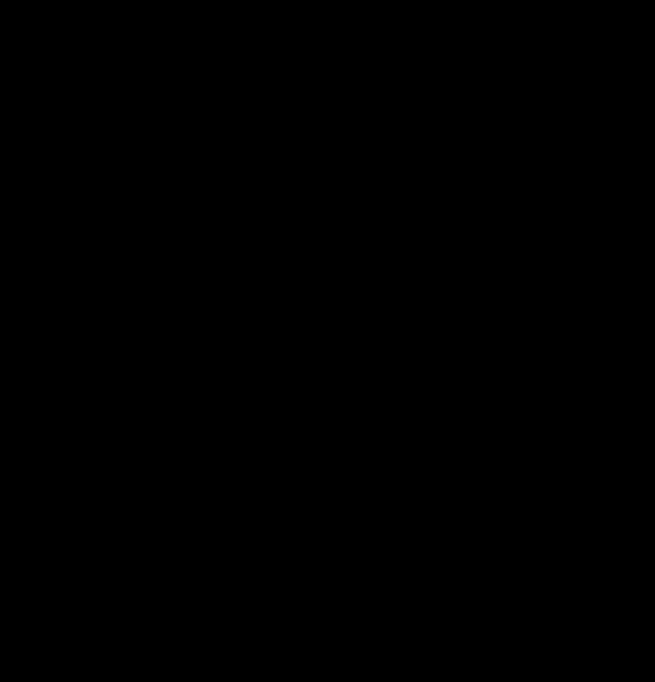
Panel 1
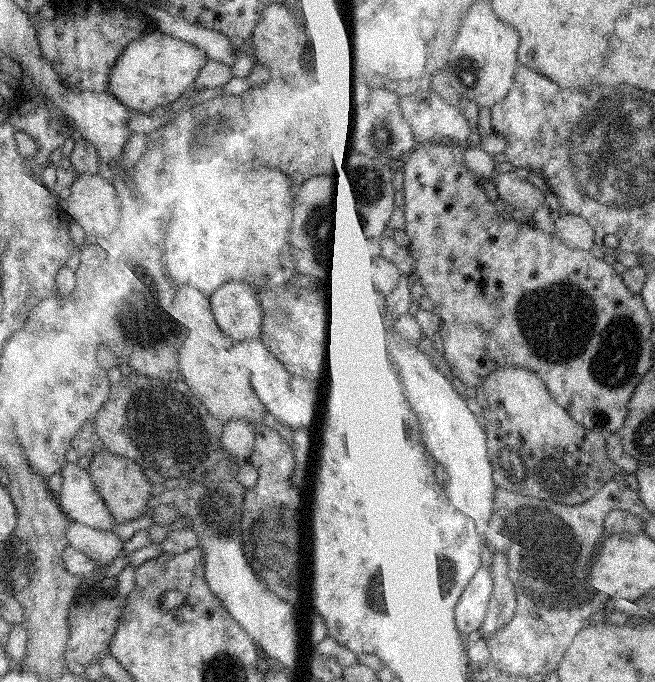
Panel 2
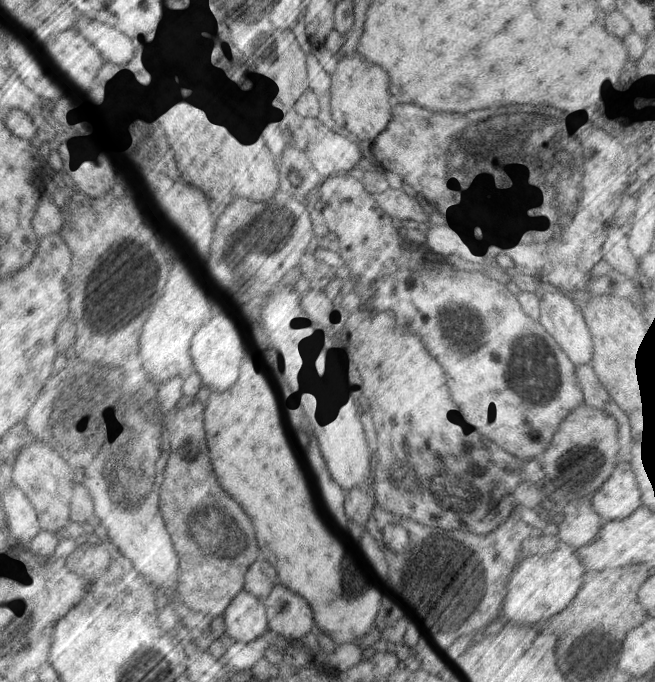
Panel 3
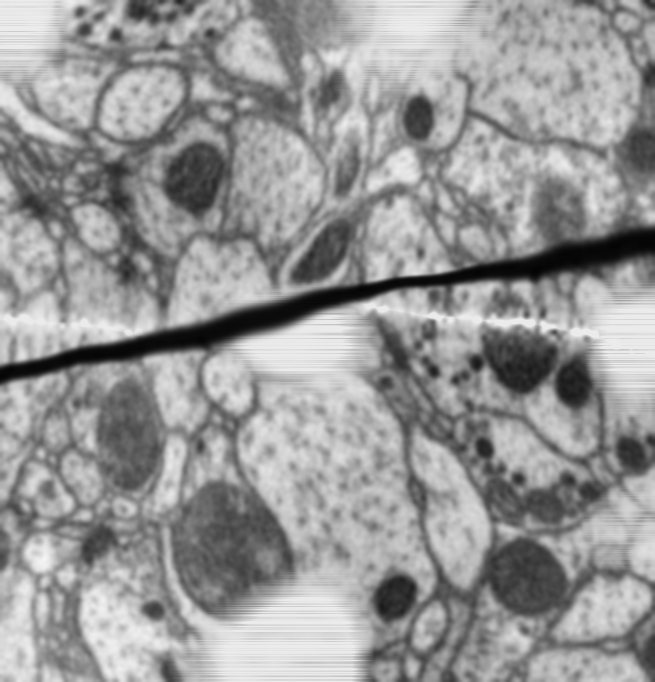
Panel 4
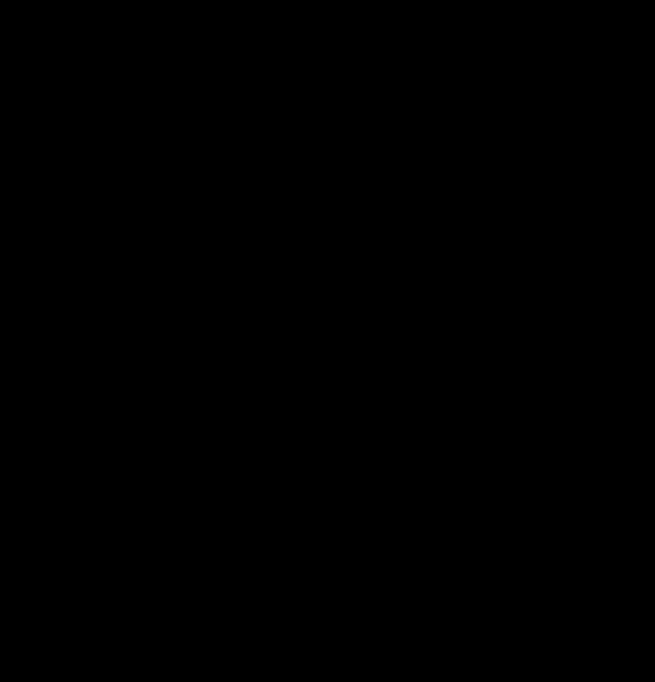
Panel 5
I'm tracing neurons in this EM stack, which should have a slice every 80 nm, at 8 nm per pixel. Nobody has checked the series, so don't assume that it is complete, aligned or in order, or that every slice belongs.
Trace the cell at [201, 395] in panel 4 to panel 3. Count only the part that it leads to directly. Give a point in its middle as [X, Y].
[181, 314]

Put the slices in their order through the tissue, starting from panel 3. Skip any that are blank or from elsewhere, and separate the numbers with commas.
3, 2, 4

